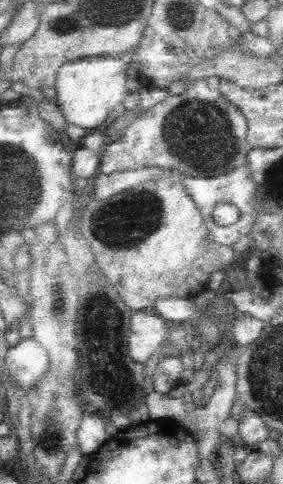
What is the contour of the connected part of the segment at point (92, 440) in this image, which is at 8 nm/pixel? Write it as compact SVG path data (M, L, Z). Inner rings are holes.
M96 415L84 416L76 432L77 446L83 454L94 454L105 443L111 431L107 420Z

